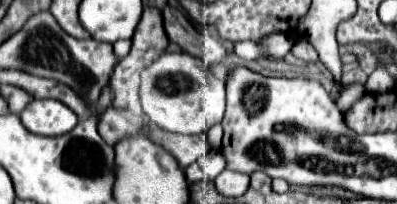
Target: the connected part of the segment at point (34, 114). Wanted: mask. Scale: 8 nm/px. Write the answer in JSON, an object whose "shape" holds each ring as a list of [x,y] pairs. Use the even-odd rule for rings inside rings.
{"shape":[[[33,100],[19,116],[29,132],[41,136],[61,136],[77,124],[77,114],[57,100]]]}

